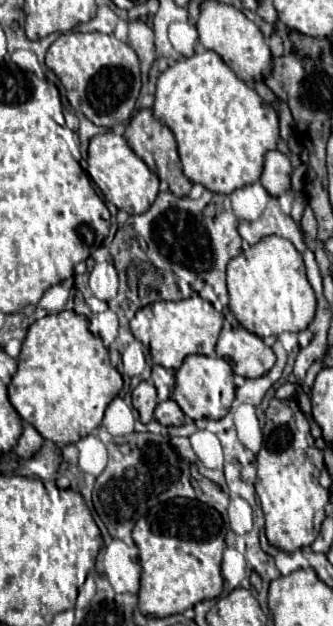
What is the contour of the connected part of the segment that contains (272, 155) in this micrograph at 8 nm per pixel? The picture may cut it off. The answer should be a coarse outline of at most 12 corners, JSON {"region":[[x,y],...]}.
{"region":[[268,151],[260,183],[272,197],[292,189],[292,165]]}

